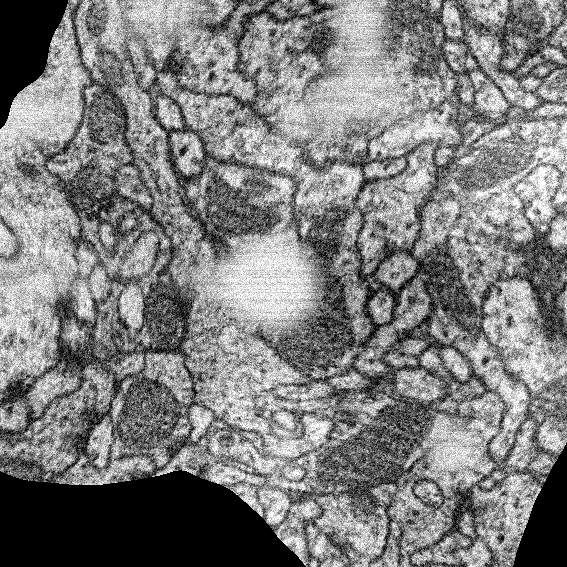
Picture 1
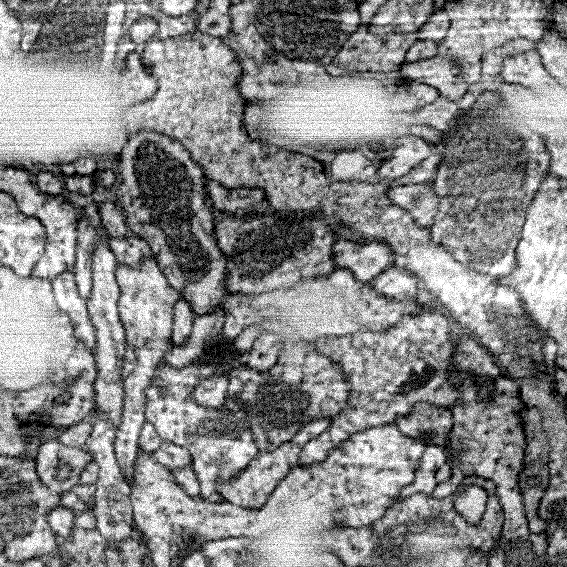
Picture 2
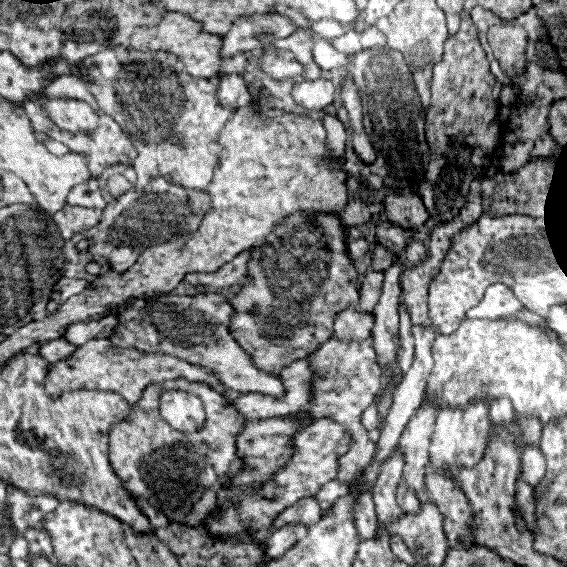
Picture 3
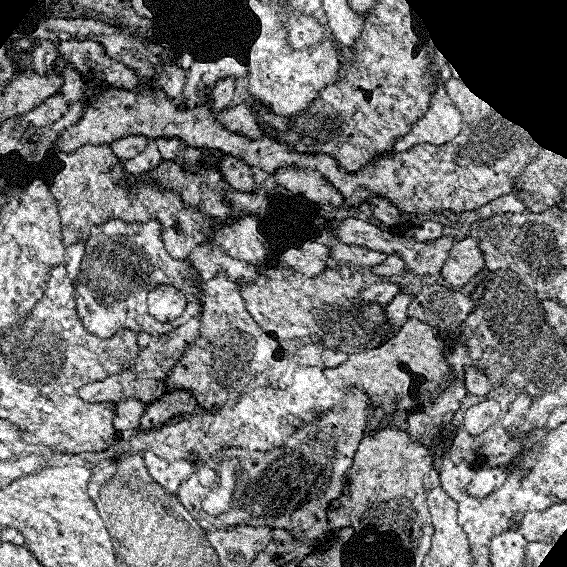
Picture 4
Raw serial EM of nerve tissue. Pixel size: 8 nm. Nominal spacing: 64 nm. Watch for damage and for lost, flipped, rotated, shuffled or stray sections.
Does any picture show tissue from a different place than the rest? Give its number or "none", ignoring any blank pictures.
none

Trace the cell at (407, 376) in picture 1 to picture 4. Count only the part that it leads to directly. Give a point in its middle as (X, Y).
(464, 261)

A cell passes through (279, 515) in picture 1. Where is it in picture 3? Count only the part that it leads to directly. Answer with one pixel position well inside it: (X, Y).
(329, 30)

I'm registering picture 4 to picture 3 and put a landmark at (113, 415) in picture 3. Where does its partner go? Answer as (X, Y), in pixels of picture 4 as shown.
(116, 344)

